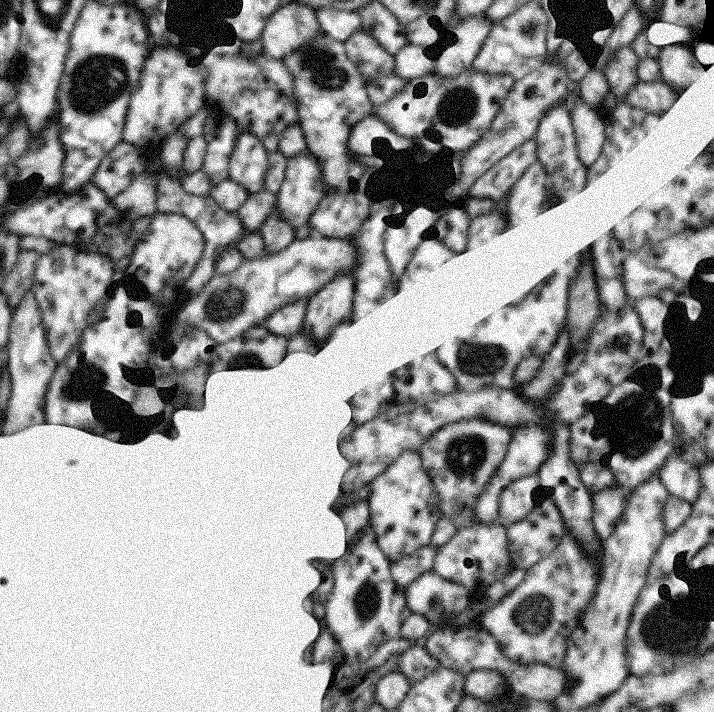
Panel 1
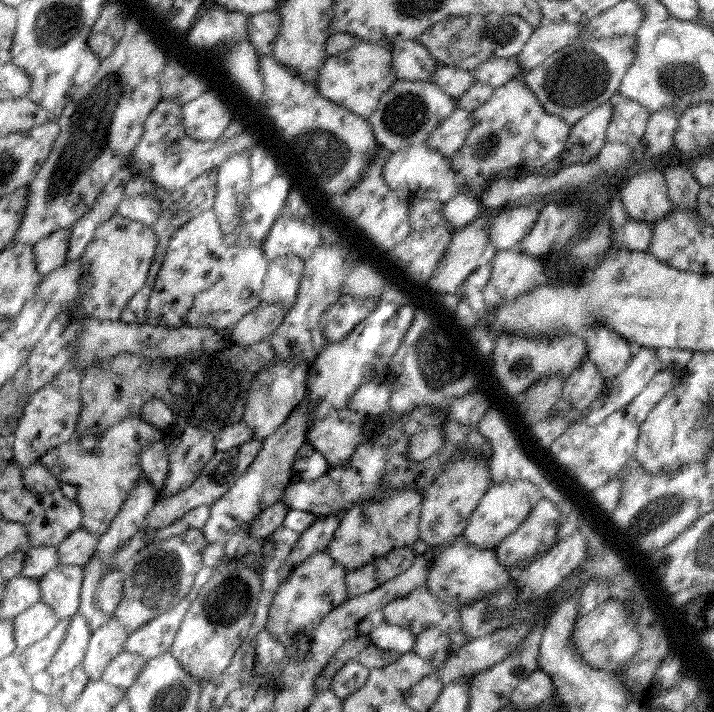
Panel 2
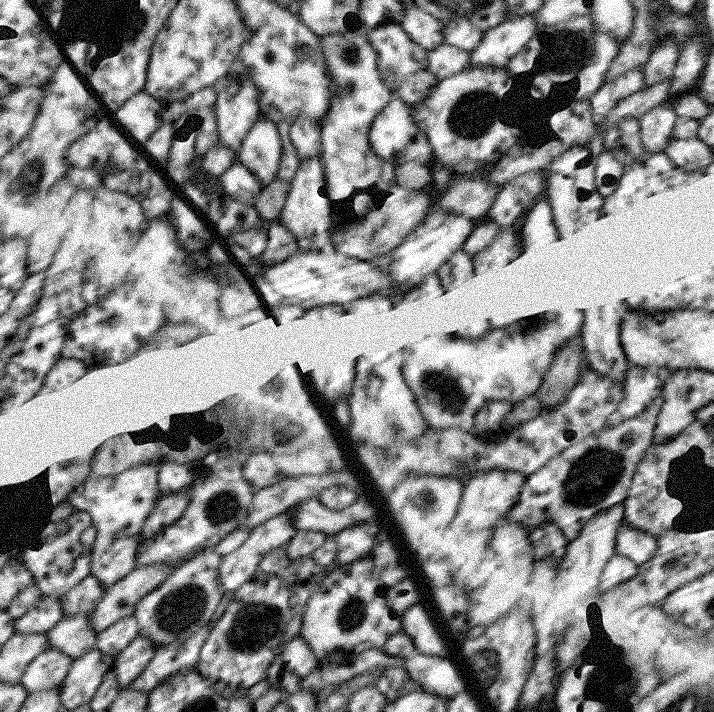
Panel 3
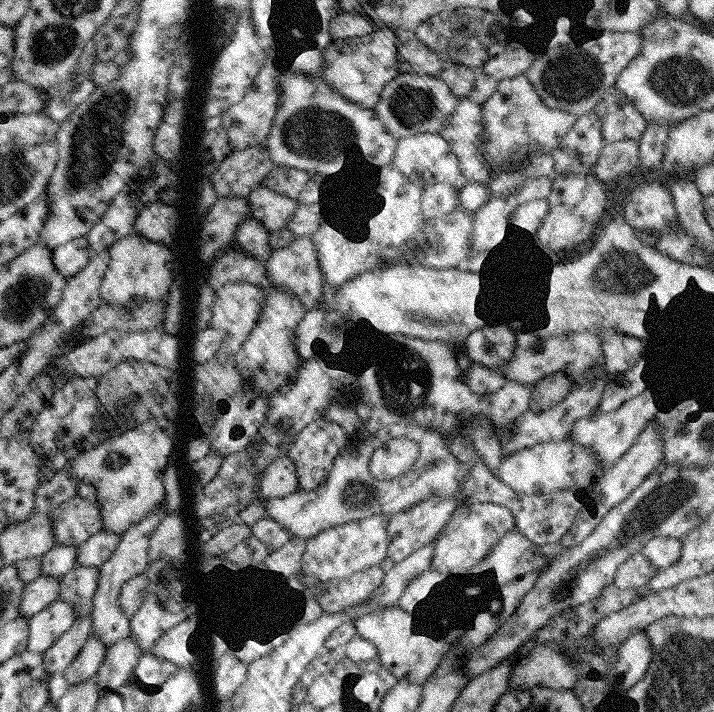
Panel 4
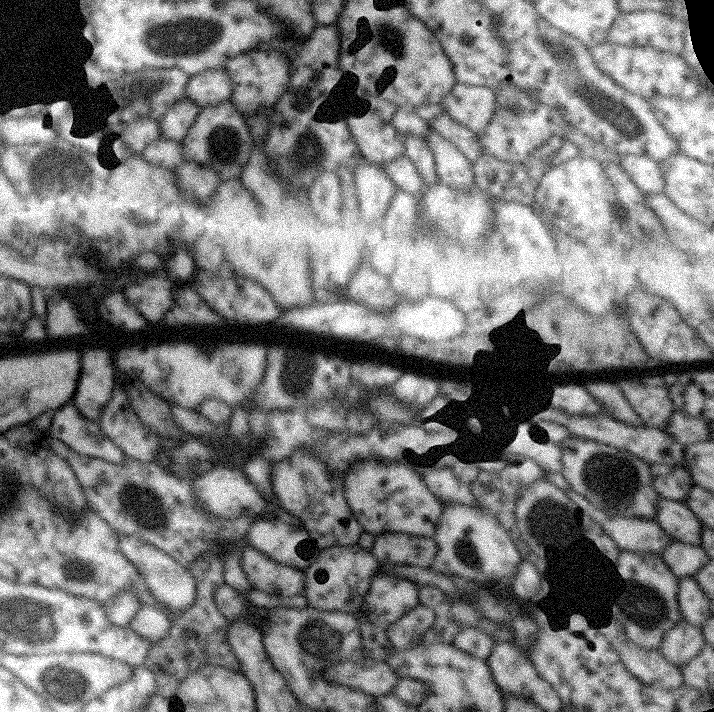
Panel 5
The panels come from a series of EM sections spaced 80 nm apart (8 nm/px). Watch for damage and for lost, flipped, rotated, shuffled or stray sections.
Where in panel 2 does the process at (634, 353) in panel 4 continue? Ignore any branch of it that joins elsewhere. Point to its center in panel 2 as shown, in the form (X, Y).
(610, 350)

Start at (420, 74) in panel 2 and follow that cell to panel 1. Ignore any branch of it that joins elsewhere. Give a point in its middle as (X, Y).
(338, 25)

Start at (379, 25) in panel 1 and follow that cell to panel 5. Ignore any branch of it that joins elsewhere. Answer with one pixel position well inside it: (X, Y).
(174, 125)

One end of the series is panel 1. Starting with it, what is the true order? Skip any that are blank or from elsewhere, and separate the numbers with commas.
1, 3, 5, 2, 4

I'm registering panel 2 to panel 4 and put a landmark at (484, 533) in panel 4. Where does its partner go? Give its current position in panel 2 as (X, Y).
(519, 513)

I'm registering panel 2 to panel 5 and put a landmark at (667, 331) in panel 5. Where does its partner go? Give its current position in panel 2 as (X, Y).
(45, 419)

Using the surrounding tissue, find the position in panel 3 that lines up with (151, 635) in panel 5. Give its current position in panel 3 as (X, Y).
(621, 591)

